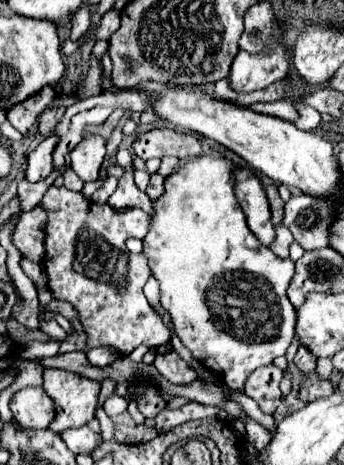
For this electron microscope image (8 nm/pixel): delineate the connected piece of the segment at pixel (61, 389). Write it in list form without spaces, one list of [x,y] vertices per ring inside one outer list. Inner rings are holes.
[[[45,368],[43,382],[57,408],[57,416],[49,424],[53,432],[83,426],[95,416],[101,382],[61,368]]]

